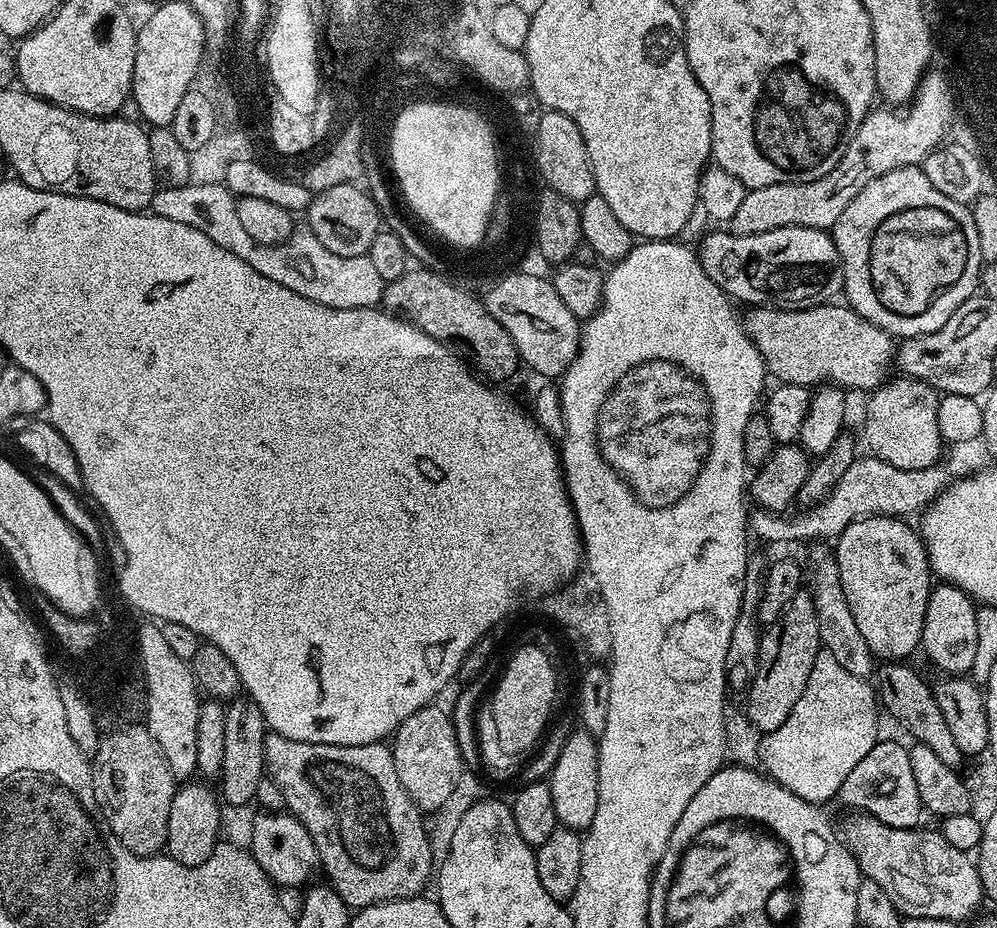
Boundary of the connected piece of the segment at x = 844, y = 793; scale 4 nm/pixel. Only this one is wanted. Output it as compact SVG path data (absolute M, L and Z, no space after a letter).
M881 739L854 766L854 770L843 773L840 784L840 800L848 810L859 810L861 813L878 818L878 822L886 822L886 826L897 826L896 800L904 804L916 800L916 787L914 786L914 774L910 771L910 754L905 745L900 745L896 740Z

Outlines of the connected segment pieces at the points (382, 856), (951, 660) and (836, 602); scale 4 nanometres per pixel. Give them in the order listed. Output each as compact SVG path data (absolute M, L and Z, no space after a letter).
M269 731L264 737L264 766L266 776L278 784L282 792L282 798L287 804L287 811L296 816L306 826L306 830L312 835L312 841L316 847L316 853L320 855L319 867L325 872L327 883L348 904L349 909L359 910L366 906L381 904L387 900L408 900L411 896L421 895L425 890L424 883L429 883L434 872L430 842L425 817L421 809L408 797L408 792L398 782L398 770L394 770L394 758L392 749L387 743L363 744L362 746L338 746L337 744L311 744L310 742L294 742L294 738L282 738L277 732Z
M943 582L933 587L926 606L926 622L920 639L923 651L928 651L932 664L944 674L968 674L974 666L974 653L978 651L977 605L961 588Z
M824 546L816 547L820 548L813 550L808 564L806 560L806 584L812 595L812 605L818 620L821 647L850 671L850 674L869 679L876 670L876 658L855 625L854 614L851 613L849 602L842 592L836 557L829 549L824 549Z

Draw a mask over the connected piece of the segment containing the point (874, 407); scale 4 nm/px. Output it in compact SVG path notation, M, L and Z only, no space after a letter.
M908 376L889 379L871 393L864 408L864 436L871 455L899 469L933 467L939 460L944 441L938 428L941 397L926 382Z

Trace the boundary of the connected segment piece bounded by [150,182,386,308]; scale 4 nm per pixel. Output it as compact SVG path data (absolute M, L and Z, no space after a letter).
M193 182L177 188L161 187L153 194L150 208L155 215L170 218L170 222L182 222L185 226L194 226L194 230L202 230L210 242L218 242L222 250L230 250L230 254L242 258L242 262L258 270L258 274L286 286L286 290L294 290L294 294L302 294L302 298L310 302L331 308L370 308L381 303L386 282L378 278L378 270L374 270L368 256L342 258L330 254L309 230L293 231L284 244L261 246L239 224L236 201L237 197L223 183Z

